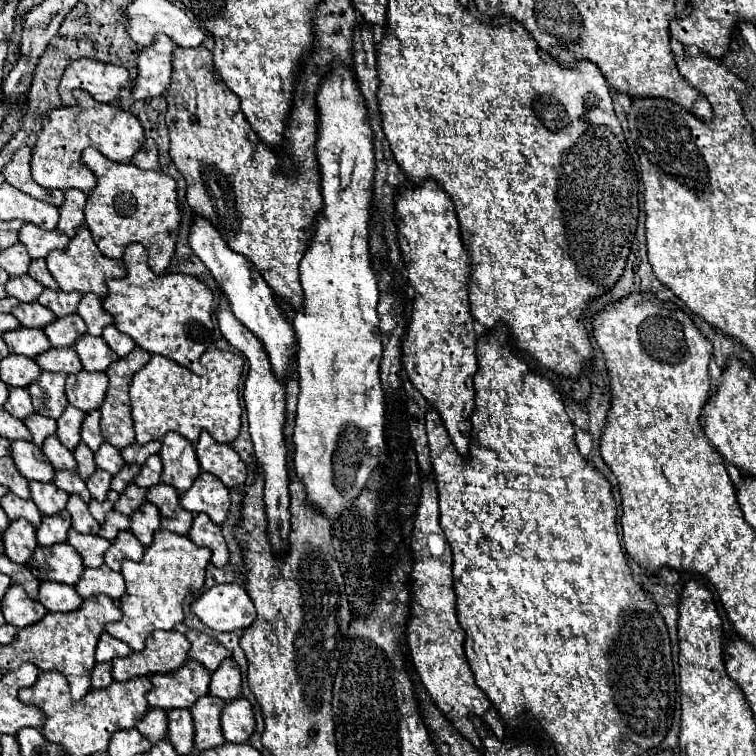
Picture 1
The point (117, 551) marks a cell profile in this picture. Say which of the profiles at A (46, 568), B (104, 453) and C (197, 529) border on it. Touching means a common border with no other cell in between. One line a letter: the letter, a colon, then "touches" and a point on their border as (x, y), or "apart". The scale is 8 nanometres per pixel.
A: apart
B: apart
C: apart

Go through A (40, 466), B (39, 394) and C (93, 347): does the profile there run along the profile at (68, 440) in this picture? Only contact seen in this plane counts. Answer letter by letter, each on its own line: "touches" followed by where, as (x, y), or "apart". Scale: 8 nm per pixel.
A: apart
B: touches (62, 412)
C: apart

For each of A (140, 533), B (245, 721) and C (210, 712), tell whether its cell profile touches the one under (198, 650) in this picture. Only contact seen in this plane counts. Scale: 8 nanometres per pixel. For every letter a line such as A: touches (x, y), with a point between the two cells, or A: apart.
A: apart
B: apart
C: apart

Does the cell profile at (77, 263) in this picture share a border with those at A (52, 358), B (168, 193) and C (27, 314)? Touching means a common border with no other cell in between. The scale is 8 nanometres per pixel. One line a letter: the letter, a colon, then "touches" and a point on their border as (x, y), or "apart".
A: apart
B: touches (97, 245)
C: apart

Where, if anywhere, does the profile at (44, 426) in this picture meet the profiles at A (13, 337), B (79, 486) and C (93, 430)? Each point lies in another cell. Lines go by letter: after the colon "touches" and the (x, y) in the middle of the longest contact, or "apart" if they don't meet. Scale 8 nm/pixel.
A: apart
B: apart
C: apart

